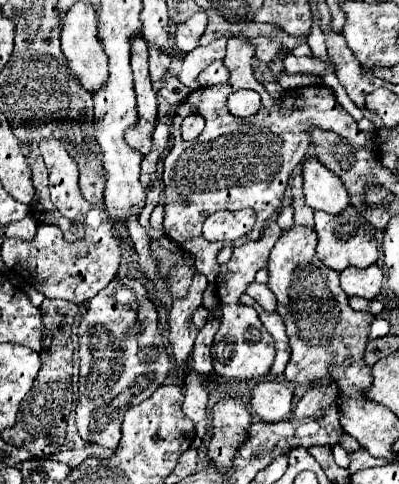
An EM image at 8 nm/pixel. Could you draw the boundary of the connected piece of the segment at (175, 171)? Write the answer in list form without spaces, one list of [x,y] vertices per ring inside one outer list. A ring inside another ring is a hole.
[[[235,35],[227,43],[225,63],[235,65],[227,85],[201,87],[183,101],[173,115],[173,147],[163,161],[163,185],[165,185],[165,235],[171,237],[183,251],[195,259],[195,269],[209,281],[215,281],[219,263],[215,261],[223,243],[209,243],[201,239],[203,221],[221,209],[239,211],[253,209],[257,225],[253,227],[253,241],[261,237],[267,221],[281,207],[283,191],[289,175],[303,161],[307,153],[307,127],[317,125],[321,129],[335,131],[345,137],[353,147],[367,143],[365,133],[355,125],[355,119],[337,103],[333,91],[325,85],[313,85],[287,91],[281,105],[275,105],[265,87],[255,79],[251,59],[255,57],[255,45],[243,35]],[[235,89],[253,89],[261,95],[261,109],[253,117],[235,117],[227,111],[227,95]],[[187,115],[201,115],[205,129],[195,141],[183,141],[181,121]]]

